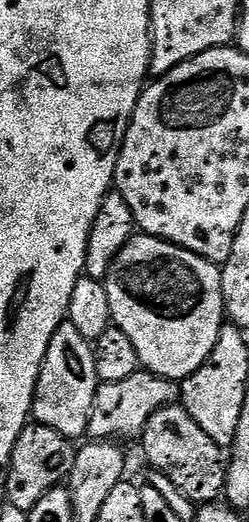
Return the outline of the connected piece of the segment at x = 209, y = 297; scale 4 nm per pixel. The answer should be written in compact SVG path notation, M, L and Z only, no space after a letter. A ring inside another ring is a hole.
M144 232L134 233L128 244L118 252L103 285L111 308L112 325L124 332L131 344L135 344L141 366L148 373L167 378L174 384L191 377L209 359L221 335L221 328L227 322L221 266L173 242L152 238Z

